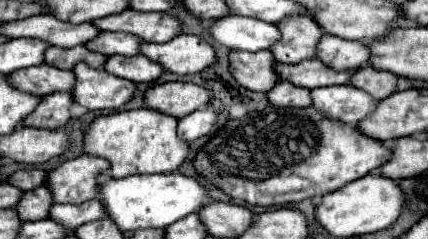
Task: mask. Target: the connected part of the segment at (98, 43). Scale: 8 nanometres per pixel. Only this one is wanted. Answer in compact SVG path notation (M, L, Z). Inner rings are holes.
M100 31L92 41L86 41L84 47L104 53L104 55L138 55L138 45L142 41L128 33Z

